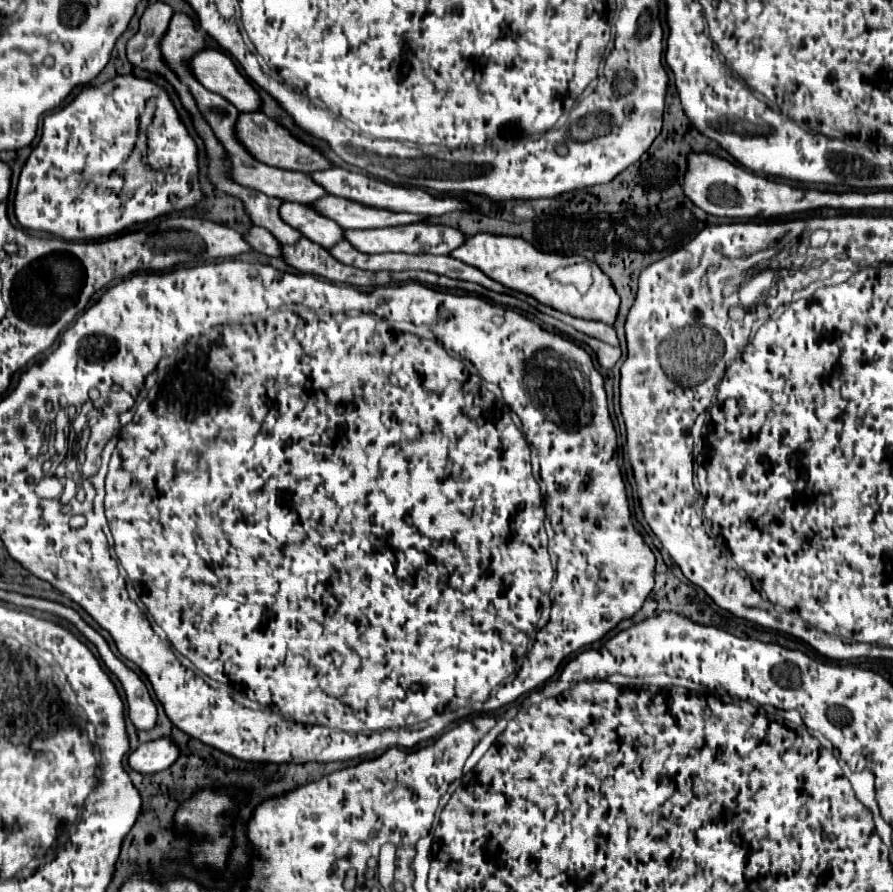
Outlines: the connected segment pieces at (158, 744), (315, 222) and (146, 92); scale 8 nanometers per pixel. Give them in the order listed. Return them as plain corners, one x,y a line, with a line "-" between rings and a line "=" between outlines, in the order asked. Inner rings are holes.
160,737
140,745
130,753
128,765
138,773
158,773
178,759
178,745
170,737
=
284,203
280,207
280,217
294,229
298,229
304,237
310,241
330,249
338,241
344,239
344,229
326,217
320,217
320,213
312,205
302,203
=
128,73
128,75
116,75
114,79
102,85
82,87
66,107
44,117
42,139
36,145
36,149
30,153
18,179
16,197
14,197
14,215
16,221
30,231
50,233
66,241
96,241
96,239
104,239
128,231
134,225
152,221
160,215
196,207
204,199
206,197
202,193
202,185
198,177
198,147
190,137
188,129
184,127
170,95
150,79
-
148,101
154,101
154,105
158,107
158,113
148,131
150,167
152,169
170,167
170,171
162,177
162,181
150,181
150,185
142,185
134,191
124,187
124,175
118,173
118,161
126,161
132,155
140,135
140,117

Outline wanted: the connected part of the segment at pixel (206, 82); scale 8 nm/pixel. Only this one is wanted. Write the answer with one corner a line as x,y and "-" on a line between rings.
206,49
192,59
196,79
210,91
226,97
240,111
260,111
262,97
220,49

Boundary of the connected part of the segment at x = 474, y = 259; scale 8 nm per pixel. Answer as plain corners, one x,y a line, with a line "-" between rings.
478,233
466,239
466,243
452,253
452,257
458,261
466,261
468,265
478,265
478,269
482,269
482,273
486,273
490,279
510,289
532,295
544,305
550,305
574,317
594,319
606,325
614,325
618,317
620,297
614,291
610,277
606,277
602,269
598,269
598,265
594,265
586,257
542,253
522,237
502,237
490,233

